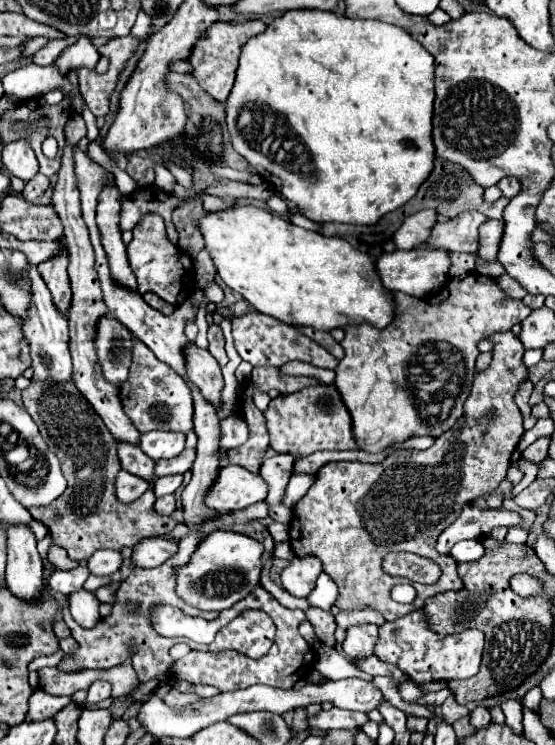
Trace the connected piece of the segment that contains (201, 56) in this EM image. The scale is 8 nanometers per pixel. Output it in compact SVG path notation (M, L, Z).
M258 19L254 21L244 21L244 23L214 23L204 39L200 39L200 43L194 47L192 55L190 55L190 63L194 67L194 77L200 81L202 89L206 93L210 93L216 101L224 103L230 95L230 89L234 85L234 79L236 79L236 69L238 69L238 57L240 57L240 51L242 51L242 45L254 37L254 35L260 35L262 31L266 29L266 25Z

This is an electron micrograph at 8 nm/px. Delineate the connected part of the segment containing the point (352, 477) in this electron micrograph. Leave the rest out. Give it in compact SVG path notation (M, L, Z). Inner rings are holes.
M512 331L494 333L488 341L492 341L496 349L492 351L490 367L480 371L474 379L464 413L468 427L440 435L426 451L400 449L380 465L348 461L326 463L316 473L314 485L296 503L290 521L290 547L294 555L314 555L320 559L326 575L338 585L338 599L334 603L338 609L372 607L386 621L394 621L422 609L428 597L462 587L456 561L450 555L440 555L436 541L440 533L456 521L464 503L492 493L498 487L506 477L512 451L524 433L522 413L514 403L518 385L528 377L528 369L522 363L524 345ZM488 407L496 407L496 423L480 425L480 415L484 415ZM400 551L428 557L442 569L442 577L436 585L412 583L418 595L410 605L390 599L390 589L398 583L406 583L406 579L382 571L384 557Z

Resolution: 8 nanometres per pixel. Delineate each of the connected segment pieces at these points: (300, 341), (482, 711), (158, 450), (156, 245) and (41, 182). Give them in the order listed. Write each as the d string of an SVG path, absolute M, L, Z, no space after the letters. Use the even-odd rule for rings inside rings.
M248 311L244 315L232 317L232 335L236 341L236 351L244 361L248 361L252 367L258 365L272 365L282 367L288 361L304 361L320 369L334 369L338 365L336 359L324 347L320 347L316 341L306 337L294 327L284 327L284 323L276 323L274 319L268 319L268 315L260 315L256 311Z
M478 705L472 713L470 713L470 725L474 727L474 729L484 729L484 727L488 727L490 725L490 713L488 713L488 709L486 707L482 707L482 705Z
M166 431L142 433L140 449L154 461L172 459L184 451L184 435L182 433L166 433Z
M156 213L142 215L142 221L134 227L132 233L134 239L128 243L128 263L138 279L138 291L142 295L148 291L156 293L174 307L184 303L184 299L188 299L194 291L194 267L188 253L166 239L164 221Z
M38 173L34 179L30 179L30 181L26 183L26 187L24 187L24 191L22 191L22 197L24 197L26 201L36 201L40 195L44 195L44 193L48 191L48 185L50 185L48 177Z

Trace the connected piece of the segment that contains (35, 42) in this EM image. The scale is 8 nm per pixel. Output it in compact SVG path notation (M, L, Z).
M35 37L31 40L29 40L25 44L25 50L22 58L29 57L30 54L36 53L36 51L40 50L46 43L48 42L49 39L46 39L45 37Z

